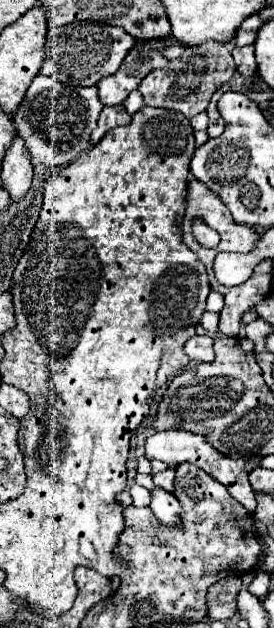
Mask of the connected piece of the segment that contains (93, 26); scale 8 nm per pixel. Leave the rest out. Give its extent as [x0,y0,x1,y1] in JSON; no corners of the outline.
[40,21,136,87]

